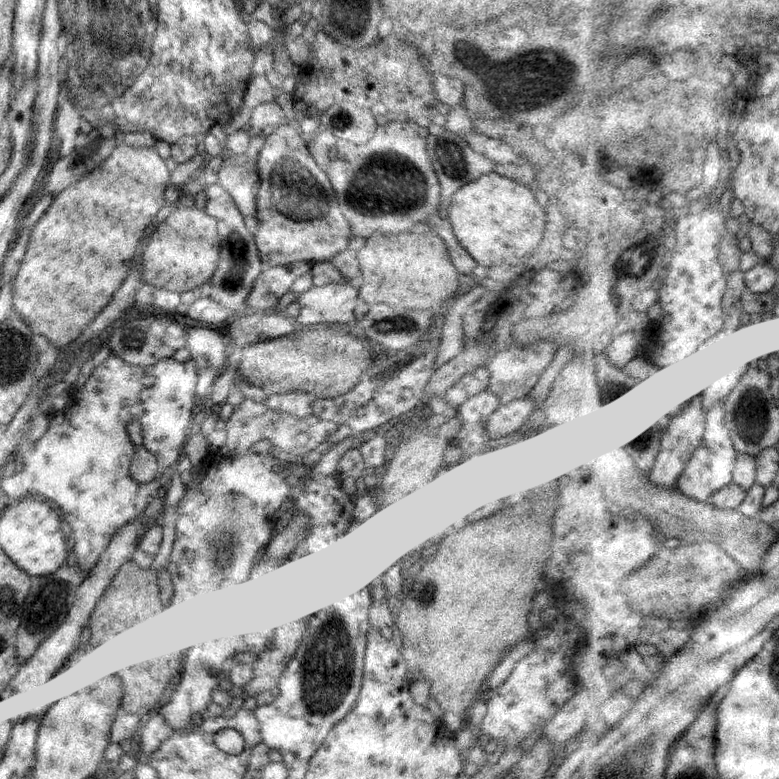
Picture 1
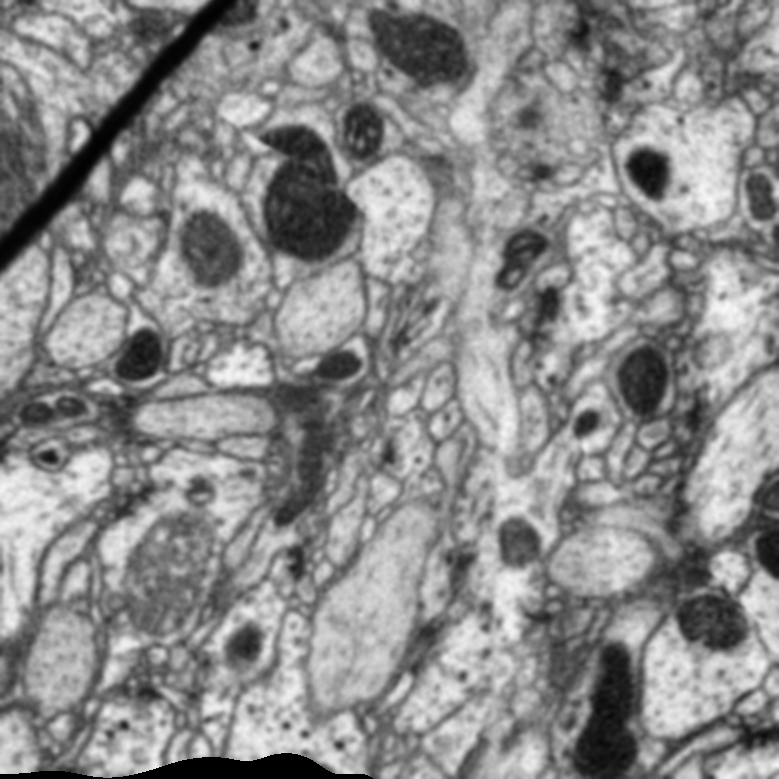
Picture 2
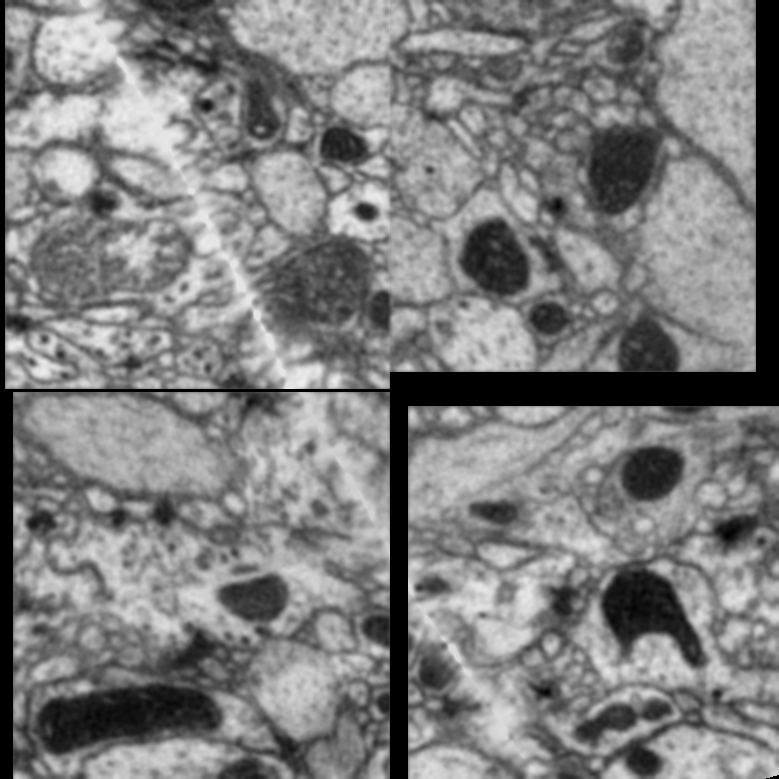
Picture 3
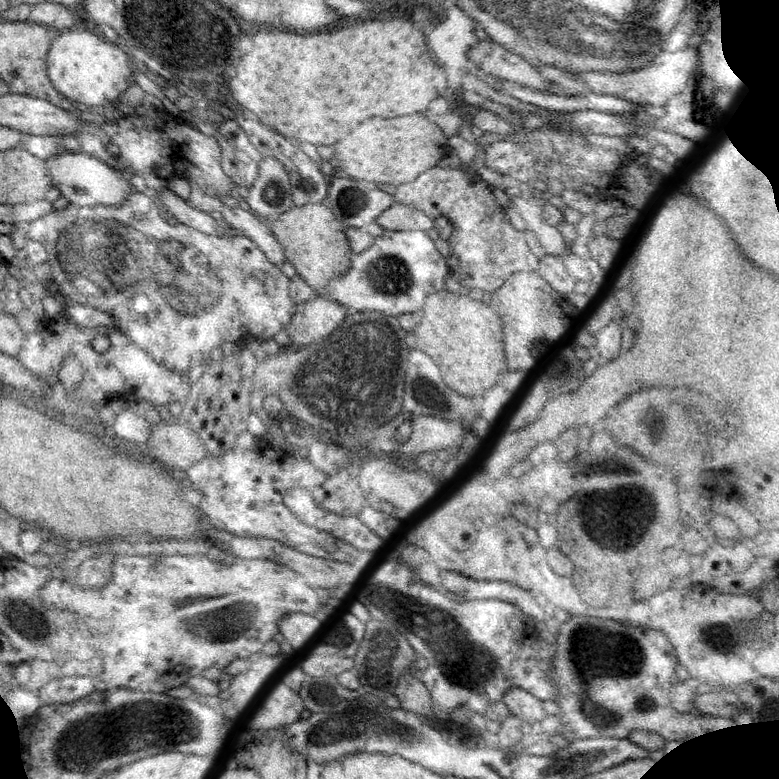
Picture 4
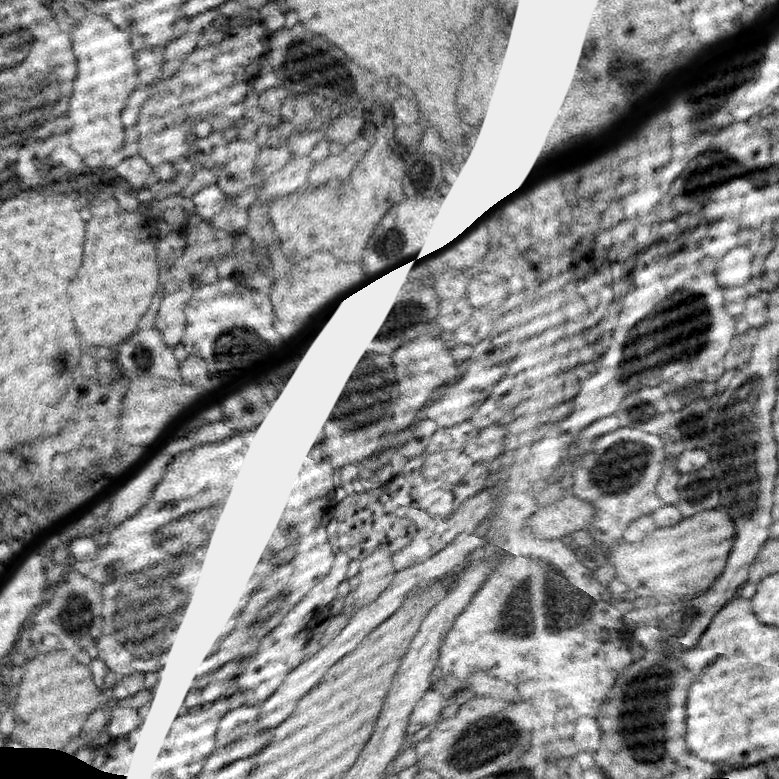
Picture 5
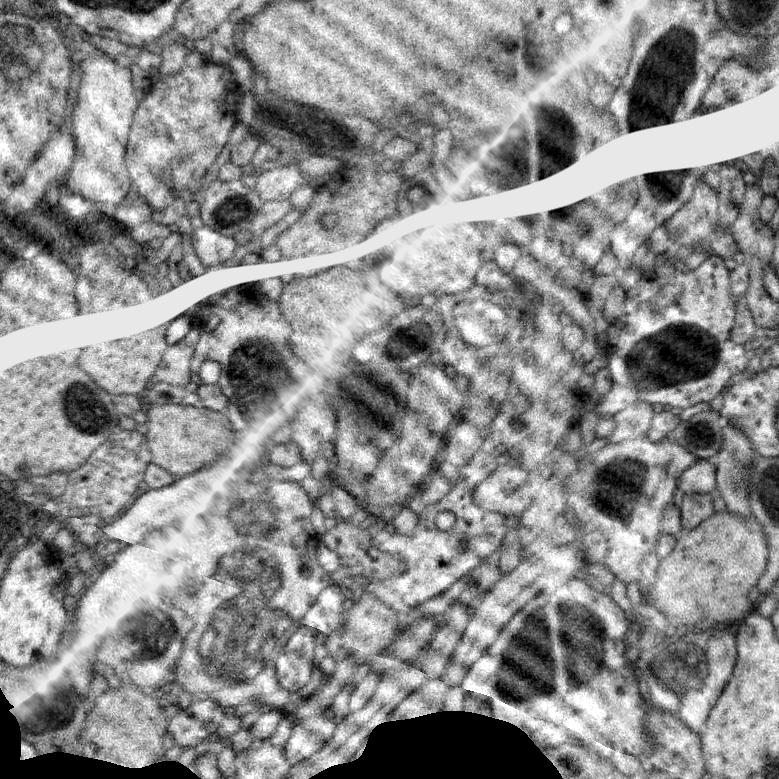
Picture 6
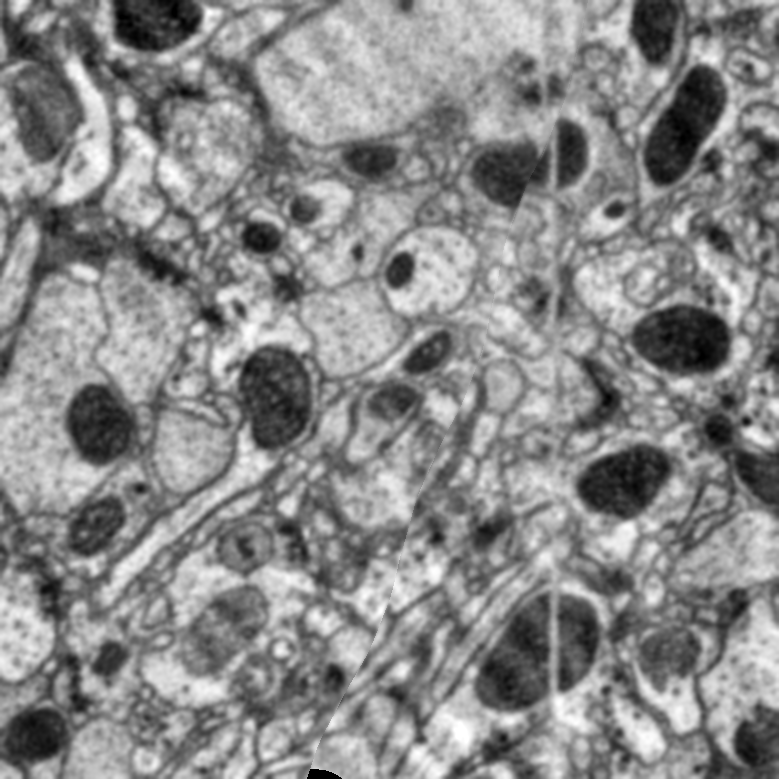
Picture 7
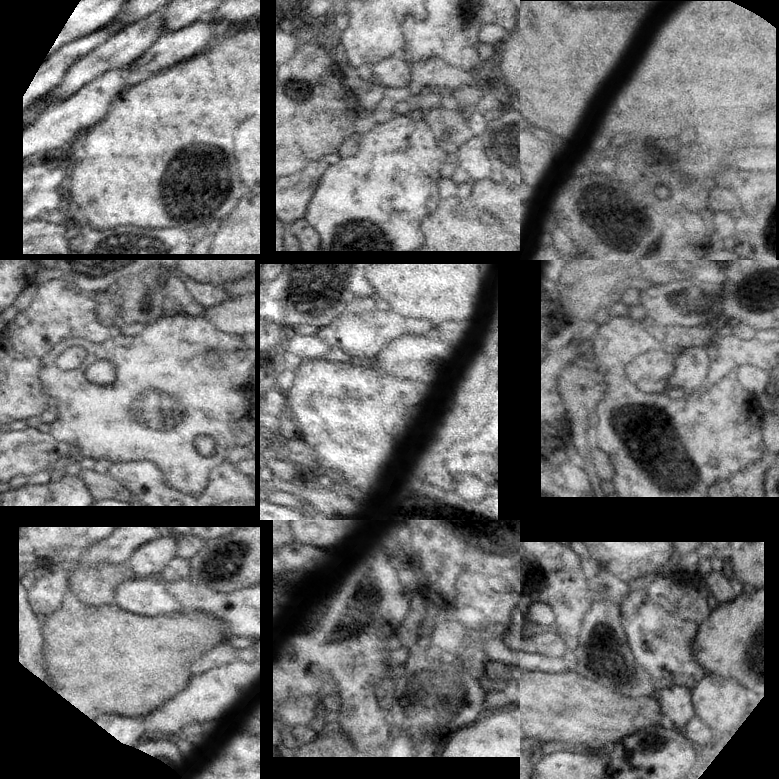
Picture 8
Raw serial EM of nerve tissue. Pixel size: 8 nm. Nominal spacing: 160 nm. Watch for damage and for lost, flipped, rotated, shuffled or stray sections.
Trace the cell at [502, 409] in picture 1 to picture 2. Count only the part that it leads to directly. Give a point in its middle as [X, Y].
[443, 424]

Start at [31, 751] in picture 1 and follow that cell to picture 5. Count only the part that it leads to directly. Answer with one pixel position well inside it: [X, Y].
[22, 580]

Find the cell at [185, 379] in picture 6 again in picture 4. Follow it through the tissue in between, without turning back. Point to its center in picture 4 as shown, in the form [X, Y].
[400, 218]

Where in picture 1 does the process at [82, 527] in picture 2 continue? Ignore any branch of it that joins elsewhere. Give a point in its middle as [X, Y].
[33, 676]

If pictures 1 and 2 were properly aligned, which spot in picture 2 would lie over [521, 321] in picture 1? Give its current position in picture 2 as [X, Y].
[432, 335]

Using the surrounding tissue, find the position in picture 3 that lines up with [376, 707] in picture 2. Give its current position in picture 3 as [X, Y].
[83, 474]

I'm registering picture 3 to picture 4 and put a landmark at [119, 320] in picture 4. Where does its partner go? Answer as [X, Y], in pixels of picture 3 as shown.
[97, 316]

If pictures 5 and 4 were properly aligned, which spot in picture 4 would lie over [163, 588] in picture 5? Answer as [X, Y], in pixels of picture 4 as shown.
[131, 259]

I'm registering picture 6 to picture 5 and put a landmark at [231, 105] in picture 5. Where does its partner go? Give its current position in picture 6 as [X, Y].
[212, 144]

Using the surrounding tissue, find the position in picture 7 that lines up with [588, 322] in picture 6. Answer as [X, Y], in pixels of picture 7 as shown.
[599, 306]

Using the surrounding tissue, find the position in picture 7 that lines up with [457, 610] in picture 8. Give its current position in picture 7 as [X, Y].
[636, 581]

